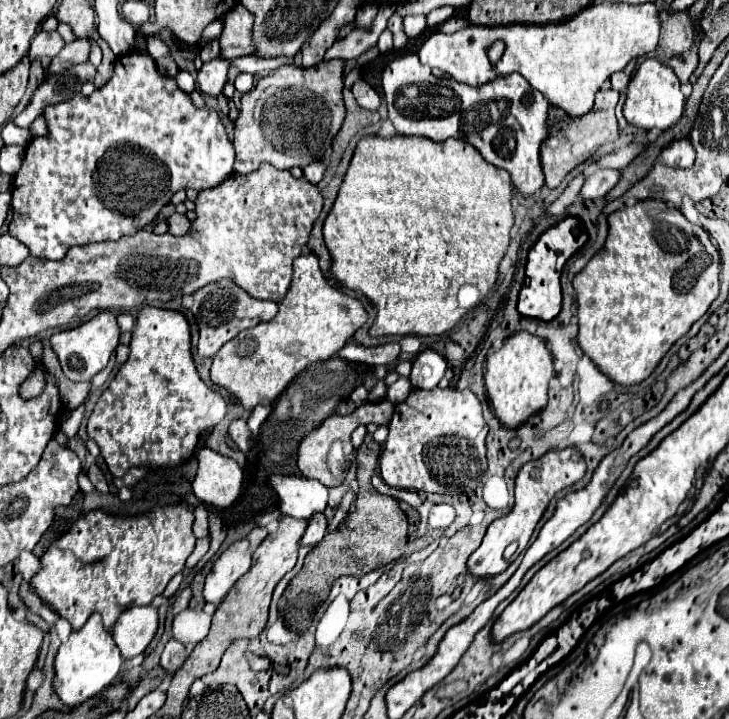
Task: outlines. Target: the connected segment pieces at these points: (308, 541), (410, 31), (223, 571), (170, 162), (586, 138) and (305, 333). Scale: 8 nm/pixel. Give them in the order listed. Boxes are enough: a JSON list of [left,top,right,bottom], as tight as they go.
[[300,513,328,547],[403,15,427,38],[204,539,252,605],[10,51,234,259],[540,89,618,187],[210,249,366,409]]

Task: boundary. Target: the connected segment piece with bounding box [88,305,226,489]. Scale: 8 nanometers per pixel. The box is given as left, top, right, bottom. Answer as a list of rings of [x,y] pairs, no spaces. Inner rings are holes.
[[[144,305],[136,317],[136,325],[132,329],[130,353],[126,363],[120,367],[114,381],[96,401],[96,407],[88,419],[88,437],[94,439],[100,447],[100,453],[114,477],[114,485],[120,489],[124,485],[136,485],[150,467],[174,467],[188,459],[198,443],[198,437],[204,431],[210,431],[216,423],[226,415],[226,401],[220,391],[210,389],[198,375],[192,353],[190,353],[190,327],[182,313],[148,307]]]

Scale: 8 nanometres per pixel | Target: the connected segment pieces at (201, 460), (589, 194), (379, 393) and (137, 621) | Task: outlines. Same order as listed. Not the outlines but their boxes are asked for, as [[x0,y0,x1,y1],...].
[[192,447,242,509],[580,169,620,199],[368,377,386,403],[112,605,158,659]]

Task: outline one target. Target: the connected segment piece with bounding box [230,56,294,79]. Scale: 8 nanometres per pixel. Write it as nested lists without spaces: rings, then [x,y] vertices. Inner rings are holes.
[[[244,56],[230,61],[231,66],[237,67],[241,72],[249,72],[254,79],[261,79],[272,73],[282,65],[293,63],[294,57],[286,58],[285,56],[262,59],[254,56]]]

